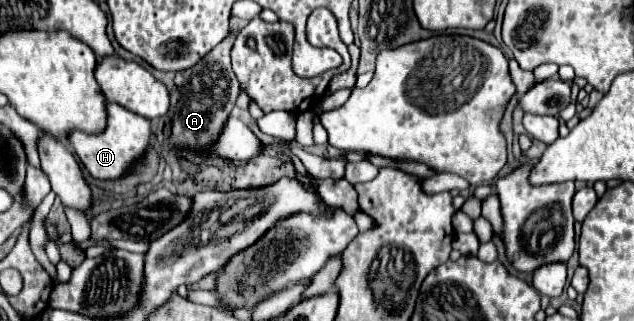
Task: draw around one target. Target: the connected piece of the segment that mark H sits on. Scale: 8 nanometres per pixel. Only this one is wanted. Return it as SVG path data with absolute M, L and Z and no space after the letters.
M108 102L106 114L108 114L108 120L106 120L104 132L92 134L92 136L88 136L86 132L72 132L72 136L68 136L68 142L70 142L72 150L76 152L76 156L82 160L84 168L94 178L118 180L122 174L128 172L128 166L146 152L148 142L152 138L152 128L144 116L128 112L126 108L120 108L120 104Z

